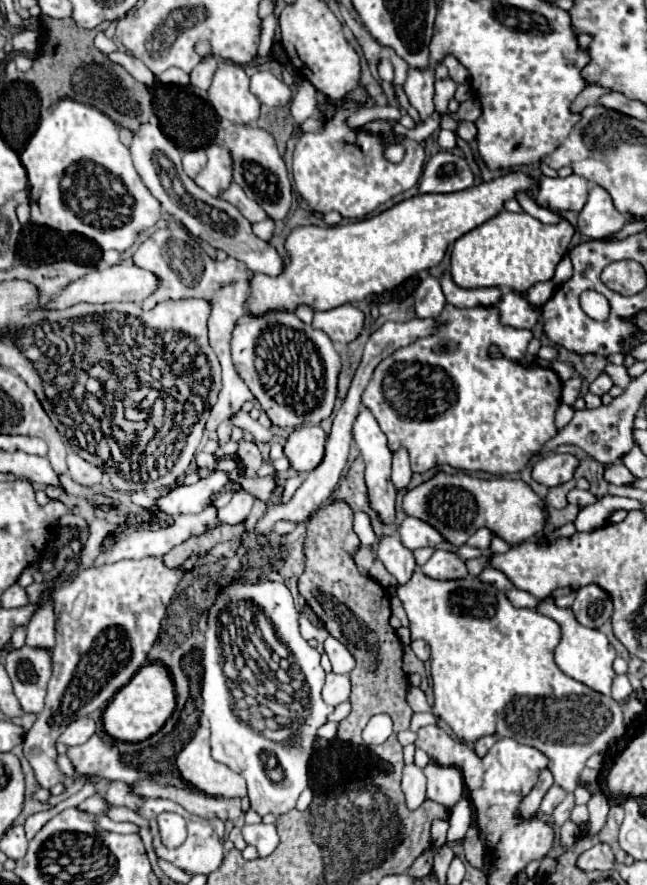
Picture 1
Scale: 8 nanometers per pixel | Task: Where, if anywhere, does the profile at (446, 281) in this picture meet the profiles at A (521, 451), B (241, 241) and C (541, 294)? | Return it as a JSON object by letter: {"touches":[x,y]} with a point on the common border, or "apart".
{"A":{"touches":[468,307]},"B":"apart","C":"apart"}

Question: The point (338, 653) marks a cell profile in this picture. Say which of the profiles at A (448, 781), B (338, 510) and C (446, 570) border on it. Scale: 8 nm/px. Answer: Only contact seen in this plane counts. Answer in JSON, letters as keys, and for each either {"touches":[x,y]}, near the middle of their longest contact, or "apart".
{"A":"apart","B":{"touches":[348,649]},"C":"apart"}

